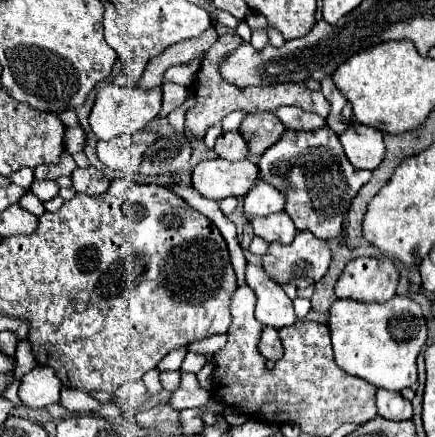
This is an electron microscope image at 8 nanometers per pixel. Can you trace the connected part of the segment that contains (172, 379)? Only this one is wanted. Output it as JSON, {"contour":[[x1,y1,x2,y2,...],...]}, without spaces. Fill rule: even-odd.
{"contour":[[163,372,161,374,161,384,169,392,175,392,179,388,179,382,181,382,181,372]]}

